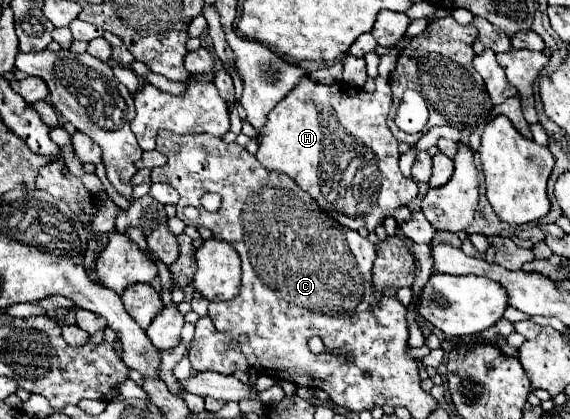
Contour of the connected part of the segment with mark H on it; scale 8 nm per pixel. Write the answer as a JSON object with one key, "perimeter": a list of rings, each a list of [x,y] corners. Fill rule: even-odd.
{"perimeter":[[[381,75],[375,77],[375,85],[377,89],[373,93],[365,93],[359,87],[341,87],[339,83],[321,85],[309,77],[303,77],[299,85],[295,85],[291,93],[287,93],[283,101],[271,109],[259,151],[255,153],[267,171],[289,175],[299,185],[299,189],[307,191],[317,201],[317,205],[339,225],[347,229],[367,227],[369,233],[375,233],[375,229],[383,225],[385,217],[393,215],[401,205],[409,205],[417,197],[417,183],[399,171],[399,141],[387,127],[391,87]]]}

